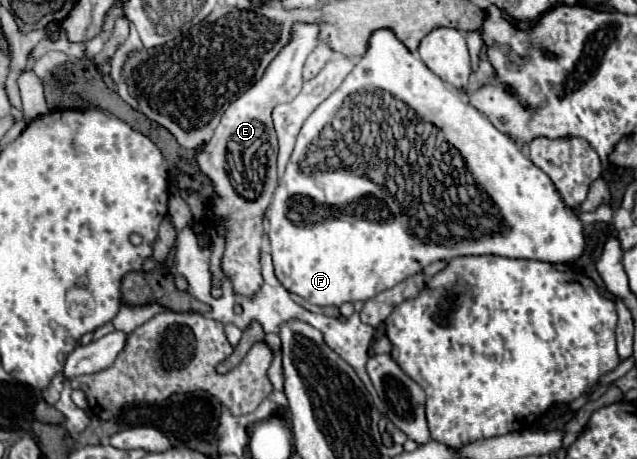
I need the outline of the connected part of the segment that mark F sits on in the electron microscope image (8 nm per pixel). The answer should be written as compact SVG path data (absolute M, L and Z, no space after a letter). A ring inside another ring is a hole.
M391 30L373 32L365 56L357 62L357 66L343 80L343 84L305 120L287 170L275 190L275 202L271 202L269 206L267 220L267 238L271 244L271 256L277 278L289 292L299 294L317 306L341 306L345 302L369 300L375 294L389 290L405 278L421 272L437 260L495 254L505 258L529 258L551 264L569 264L575 262L585 250L583 222L563 204L549 176L537 166L533 166L533 162L521 154L519 146L509 136L501 134L483 114L469 106L469 102L463 102L463 98L455 90L451 90L441 78L437 78L415 54L409 54L409 50L405 50L405 46L397 42L397 38L393 38ZM413 224L417 224L417 232L411 232Z

